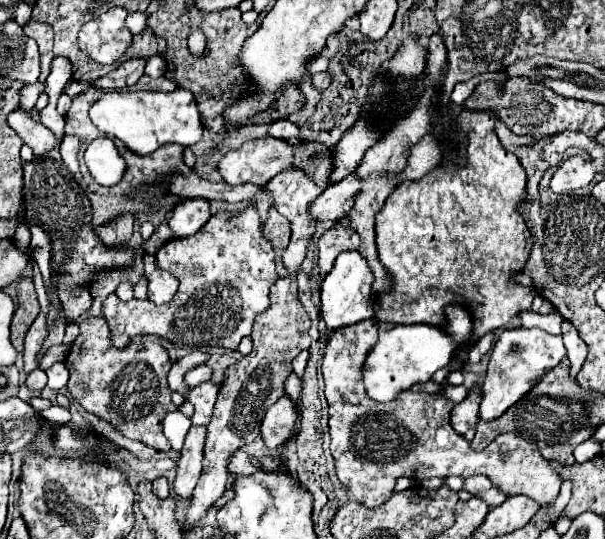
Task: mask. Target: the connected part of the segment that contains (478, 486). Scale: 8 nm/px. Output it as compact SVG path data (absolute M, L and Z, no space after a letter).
M474 475L474 477L468 477L464 481L464 489L474 495L474 497L480 497L480 499L486 499L486 503L490 503L490 507L496 507L496 505L502 505L508 495L504 491L500 491L488 477L482 477L482 475Z

